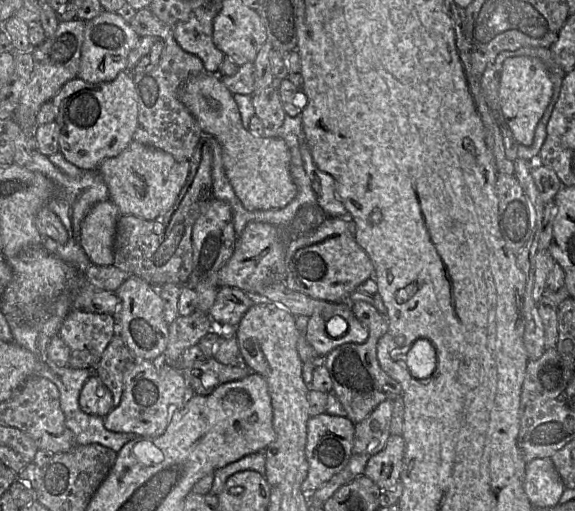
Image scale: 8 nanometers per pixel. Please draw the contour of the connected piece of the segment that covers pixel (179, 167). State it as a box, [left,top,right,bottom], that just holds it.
[99,141,189,220]

